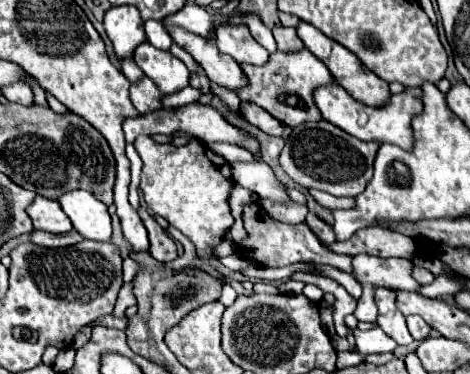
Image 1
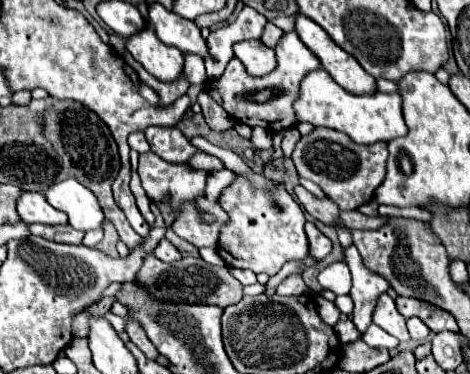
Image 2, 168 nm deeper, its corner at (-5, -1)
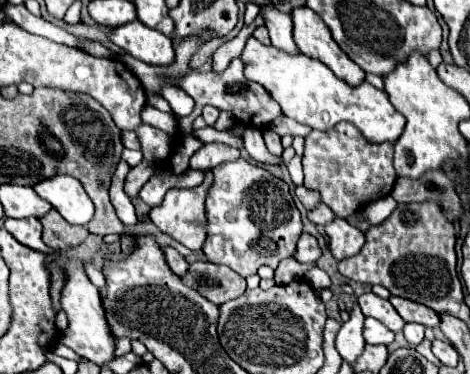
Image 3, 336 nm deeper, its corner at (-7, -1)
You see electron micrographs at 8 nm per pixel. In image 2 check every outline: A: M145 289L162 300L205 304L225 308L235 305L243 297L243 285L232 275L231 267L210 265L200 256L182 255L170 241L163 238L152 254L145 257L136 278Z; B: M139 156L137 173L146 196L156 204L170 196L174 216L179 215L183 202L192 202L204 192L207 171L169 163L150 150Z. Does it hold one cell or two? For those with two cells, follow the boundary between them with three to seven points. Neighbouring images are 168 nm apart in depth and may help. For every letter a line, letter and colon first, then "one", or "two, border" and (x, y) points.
A: two, border (153, 253), (160, 260), (166, 262), (178, 260), (183, 255)
B: one

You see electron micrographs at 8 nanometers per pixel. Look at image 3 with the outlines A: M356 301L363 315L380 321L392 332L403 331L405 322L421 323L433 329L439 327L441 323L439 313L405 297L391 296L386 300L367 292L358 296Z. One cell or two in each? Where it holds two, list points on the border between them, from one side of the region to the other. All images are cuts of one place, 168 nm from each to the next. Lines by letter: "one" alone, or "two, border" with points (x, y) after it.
A: two, border (389, 299), (392, 307), (404, 322)

